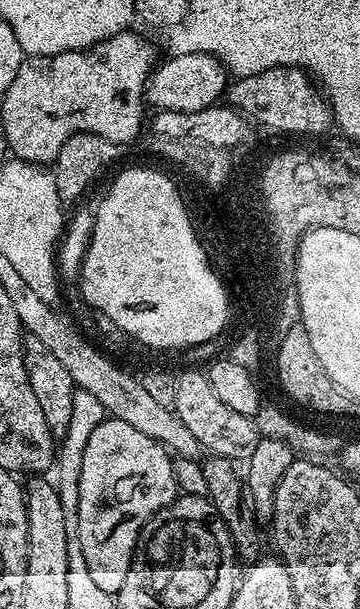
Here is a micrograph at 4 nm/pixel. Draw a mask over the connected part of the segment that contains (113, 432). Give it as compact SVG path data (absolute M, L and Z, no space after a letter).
M105 418L97 426L97 430L93 430L93 434L89 434L89 442L85 445L83 457L81 458L81 478L79 479L79 522L77 531L79 531L79 552L83 555L83 568L94 579L96 586L100 590L109 593L116 593L121 590L121 585L125 583L125 574L129 574L129 566L131 559L135 553L135 547L139 545L139 535L142 534L144 526L147 525L151 517L162 512L164 508L168 508L170 504L180 495L181 489L178 481L175 480L175 465L173 456L168 449L162 444L158 444L153 438L149 438L149 434L141 434L141 430L136 430L134 426L129 426L129 422L121 422L114 418Z

